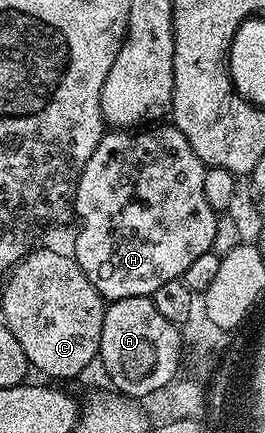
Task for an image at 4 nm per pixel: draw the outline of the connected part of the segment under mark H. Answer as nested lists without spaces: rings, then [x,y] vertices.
[[[149,125],[144,129],[109,129],[101,136],[95,153],[83,165],[83,173],[77,179],[77,194],[73,197],[73,209],[75,212],[75,224],[77,223],[77,236],[73,239],[71,254],[82,267],[83,273],[91,281],[91,285],[101,294],[105,301],[114,299],[126,299],[127,297],[139,297],[140,295],[153,296],[159,285],[167,285],[167,281],[181,279],[185,270],[191,266],[191,261],[203,257],[203,253],[213,250],[213,241],[217,224],[219,222],[218,212],[207,205],[207,197],[203,194],[203,177],[205,176],[205,164],[187,145],[187,137],[178,127],[172,125]]]

